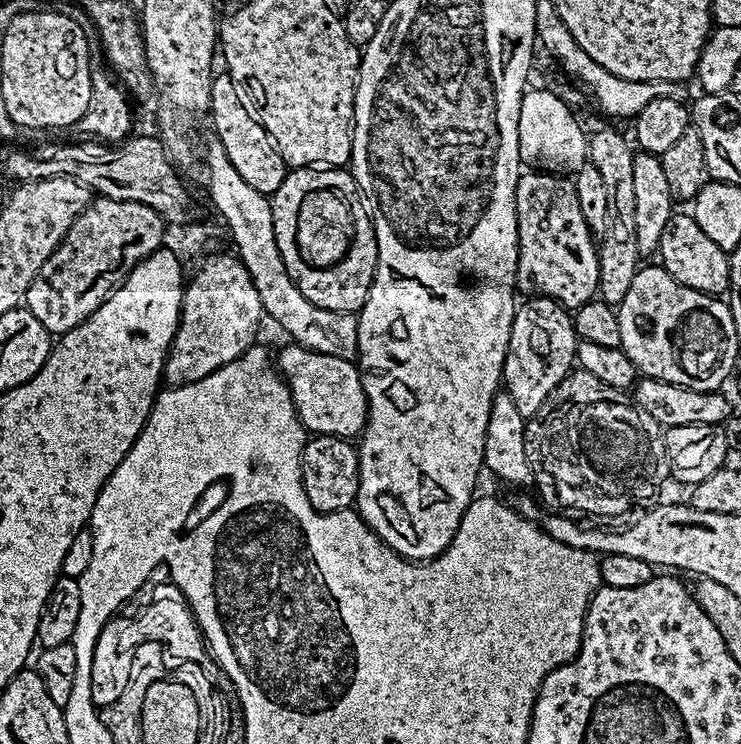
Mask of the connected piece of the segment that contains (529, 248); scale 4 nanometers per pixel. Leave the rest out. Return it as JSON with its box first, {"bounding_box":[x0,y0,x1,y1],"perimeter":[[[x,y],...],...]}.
{"bounding_box":[516,171,600,310],"perimeter":[[[521,171],[516,183],[518,250],[516,286],[521,293],[549,296],[565,309],[575,310],[597,295],[600,287],[598,248],[578,206],[575,183],[560,174]]]}

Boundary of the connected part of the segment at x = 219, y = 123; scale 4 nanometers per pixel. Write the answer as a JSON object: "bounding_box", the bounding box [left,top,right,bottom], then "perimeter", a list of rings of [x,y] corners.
{"bounding_box":[206,74,286,197],"perimeter":[[[220,74],[213,79],[211,100],[206,108],[208,112],[212,111],[212,128],[220,139],[217,140],[218,146],[242,176],[242,181],[262,195],[271,197],[278,190],[278,186],[282,186],[286,175],[285,162],[276,152],[276,145],[268,136],[268,131],[246,110],[240,91],[227,75]]]}

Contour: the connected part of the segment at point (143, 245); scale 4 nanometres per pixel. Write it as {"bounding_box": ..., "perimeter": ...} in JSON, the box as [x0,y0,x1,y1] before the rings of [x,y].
{"bounding_box":[26,198,165,334],"perimeter":[[[96,198],[81,212],[80,216],[70,227],[68,233],[60,240],[59,246],[46,258],[44,265],[32,280],[26,297],[28,311],[42,322],[42,326],[49,334],[63,334],[86,319],[98,306],[108,298],[118,284],[123,284],[129,272],[133,272],[151,252],[157,251],[164,240],[165,221],[160,213],[150,206],[130,202],[129,200],[109,200]]]}

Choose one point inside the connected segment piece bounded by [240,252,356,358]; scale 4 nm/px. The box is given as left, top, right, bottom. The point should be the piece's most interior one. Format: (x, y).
(319, 330)

